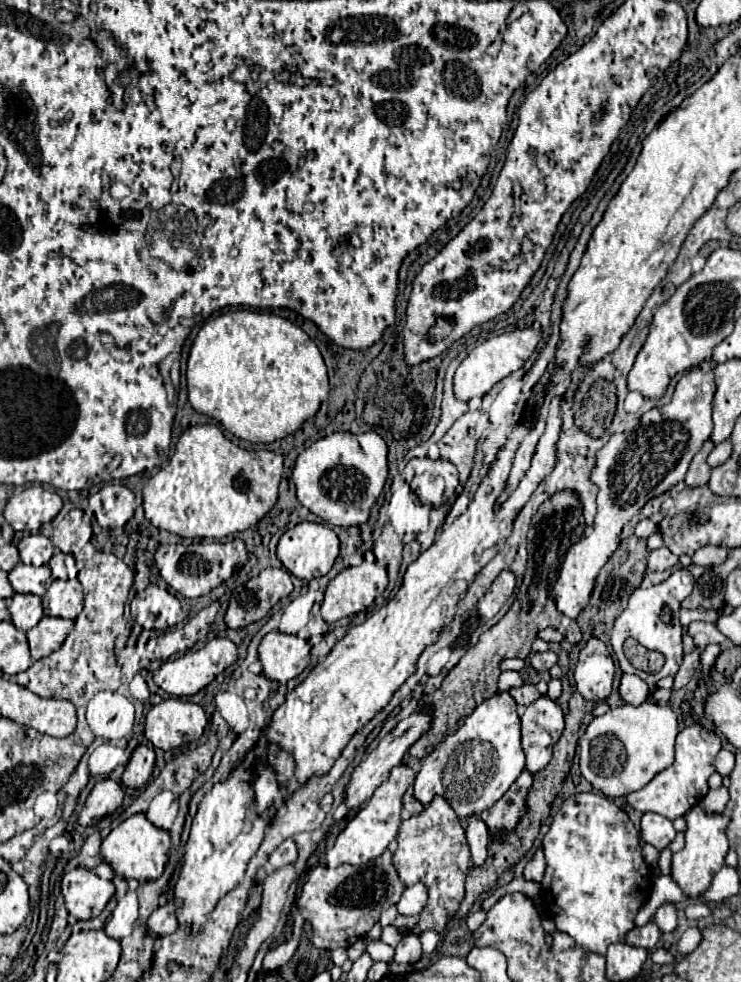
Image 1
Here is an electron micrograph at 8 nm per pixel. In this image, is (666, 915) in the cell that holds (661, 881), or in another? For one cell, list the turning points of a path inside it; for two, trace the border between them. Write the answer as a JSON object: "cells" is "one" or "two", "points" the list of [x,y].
{"cells":"two","points":[[653,919],[654,915],[656,914],[656,911],[661,906],[670,903],[677,905]]}

